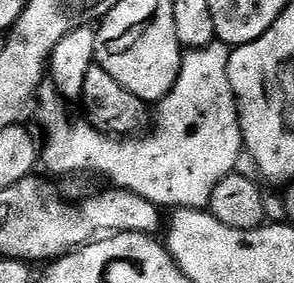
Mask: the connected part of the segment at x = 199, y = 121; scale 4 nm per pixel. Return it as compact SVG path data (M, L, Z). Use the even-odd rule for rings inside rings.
M214 43L203 47L202 49L193 49L186 52L185 58L180 58L179 72L176 74L173 90L171 90L166 96L163 104L160 106L161 118L157 121L157 130L154 131L150 137L146 135L137 135L132 139L118 139L113 135L106 135L102 130L98 129L96 125L90 123L88 120L82 119L82 121L73 122L69 118L69 113L65 110L66 102L62 100L57 93L48 91L48 93L42 92L41 97L41 110L38 111L37 117L41 120L43 128L49 132L49 142L44 142L43 145L43 169L46 174L52 175L54 178L65 177L68 173L98 173L101 177L106 177L110 182L108 183L114 189L126 189L131 191L135 195L139 195L143 199L147 199L151 203L155 203L162 210L172 211L174 209L200 209L202 211L208 210L209 200L211 199L211 191L215 191L215 187L219 187L219 183L224 177L229 176L238 168L237 160L240 159L241 153L243 154L243 138L241 135L241 120L237 114L237 100L233 97L233 88L231 87L231 79L229 78L229 54L231 52L230 46L222 45L220 43Z

